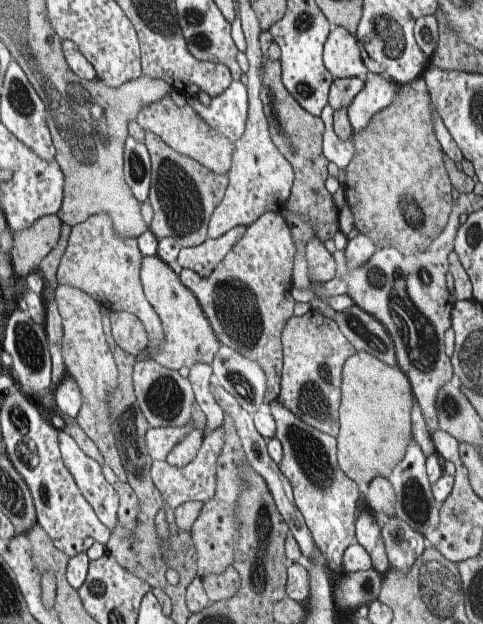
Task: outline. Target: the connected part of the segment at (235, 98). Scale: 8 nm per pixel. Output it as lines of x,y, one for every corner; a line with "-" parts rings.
242,81
231,82
224,93
211,100
210,106
204,106
196,99
188,99
187,103
207,125
236,142
245,133
249,118
246,87

